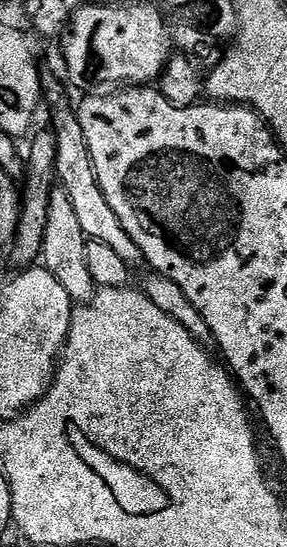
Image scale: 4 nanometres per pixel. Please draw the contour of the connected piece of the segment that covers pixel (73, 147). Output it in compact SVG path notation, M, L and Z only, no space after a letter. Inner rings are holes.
M47 69L41 71L44 102L46 104L49 102L54 107L51 130L55 133L57 141L57 183L65 190L67 197L71 197L71 205L75 208L79 226L83 228L86 239L115 249L115 253L119 253L119 257L123 257L125 263L140 264L143 259L140 247L130 233L127 233L123 223L108 204L107 197L104 196L102 180L97 176L96 167L92 163L91 149L88 148L87 138L83 137L83 125L77 120L76 110L72 106L69 108L69 99L65 96L66 84L62 76L58 75Z

